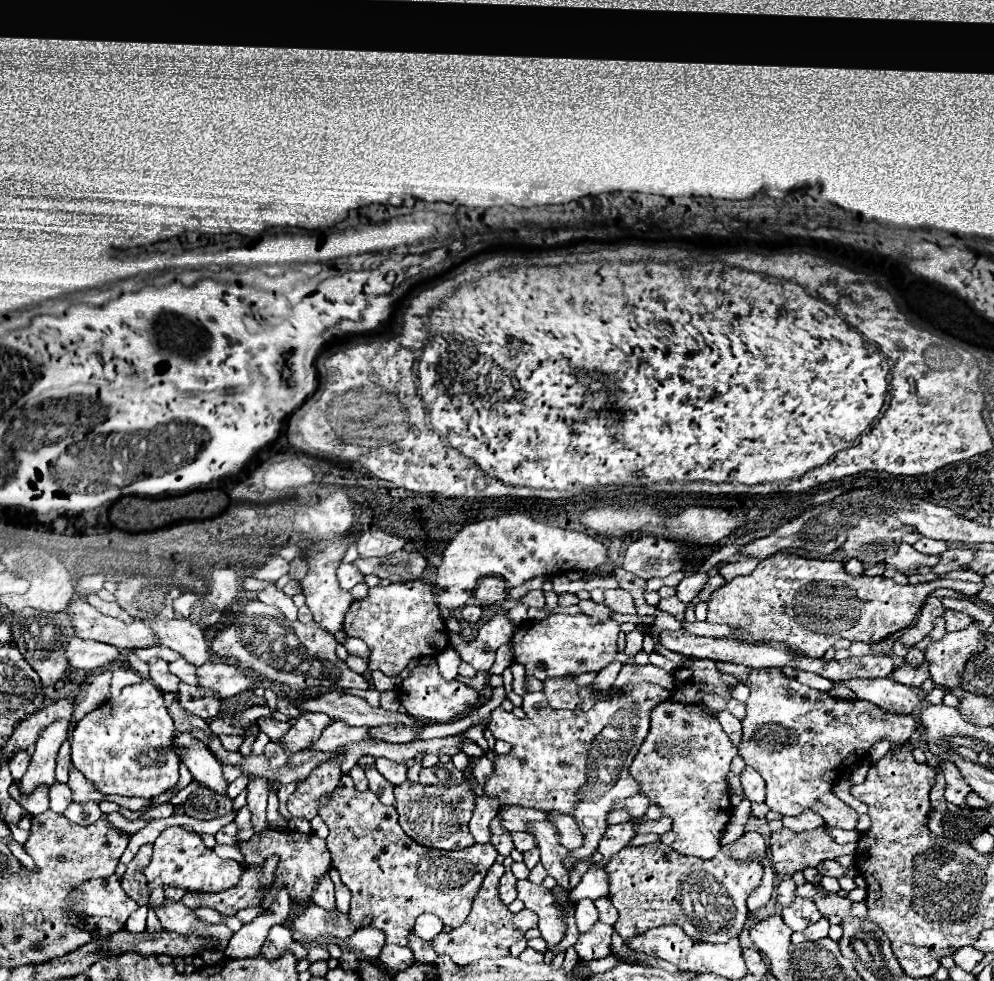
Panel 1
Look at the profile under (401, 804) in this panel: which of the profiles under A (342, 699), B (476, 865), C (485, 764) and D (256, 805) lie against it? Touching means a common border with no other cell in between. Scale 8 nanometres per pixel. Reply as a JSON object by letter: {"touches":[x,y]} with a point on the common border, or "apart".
{"A":"apart","B":{"touches":[421,843]},"C":{"touches":[473,770]},"D":"apart"}

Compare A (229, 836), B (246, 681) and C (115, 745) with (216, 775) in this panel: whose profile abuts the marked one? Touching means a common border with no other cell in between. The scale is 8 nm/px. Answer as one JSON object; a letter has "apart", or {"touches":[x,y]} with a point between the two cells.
{"A":"apart","B":"apart","C":{"touches":[174,746]}}

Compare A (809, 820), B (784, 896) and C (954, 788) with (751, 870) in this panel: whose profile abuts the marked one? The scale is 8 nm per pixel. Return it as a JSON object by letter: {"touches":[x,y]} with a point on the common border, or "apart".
{"A":"apart","B":"apart","C":"apart"}

